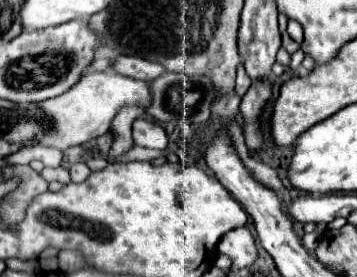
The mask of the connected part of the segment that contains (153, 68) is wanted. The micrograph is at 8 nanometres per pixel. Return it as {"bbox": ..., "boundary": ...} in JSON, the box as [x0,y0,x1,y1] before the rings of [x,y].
{"bbox":[114,56,168,82],"boundary":[[[118,56],[114,60],[114,70],[122,76],[130,76],[130,78],[146,80],[146,82],[152,82],[168,72],[168,70],[164,70],[164,66],[160,66],[156,62],[148,62],[140,56]]]}

